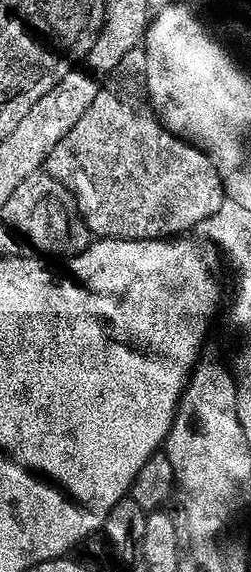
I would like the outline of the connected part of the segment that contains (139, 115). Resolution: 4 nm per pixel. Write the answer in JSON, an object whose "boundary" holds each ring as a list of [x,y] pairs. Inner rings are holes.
{"boundary":[[[122,74],[109,76],[84,117],[52,150],[46,159],[45,174],[74,198],[87,229],[98,239],[144,241],[185,236],[222,208],[222,204],[227,202],[226,190],[222,188],[210,158],[167,131],[150,106],[149,98],[145,94],[137,95],[129,77]]]}

